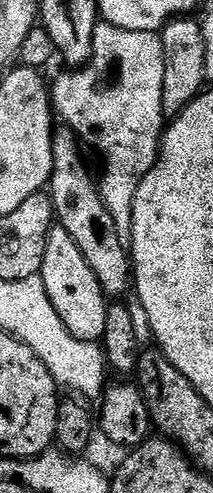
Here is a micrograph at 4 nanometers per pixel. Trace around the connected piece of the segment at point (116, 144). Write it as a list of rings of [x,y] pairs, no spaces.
[[[100,24],[95,29],[93,38],[93,56],[85,65],[71,68],[56,80],[50,87],[51,105],[54,113],[71,131],[79,135],[99,153],[99,162],[103,171],[97,174],[99,194],[103,197],[105,208],[109,208],[109,216],[113,216],[113,224],[117,224],[117,236],[127,244],[131,241],[133,228],[133,200],[137,196],[137,188],[143,177],[150,172],[159,157],[159,143],[165,129],[165,115],[161,92],[165,88],[165,52],[163,39],[158,33],[133,32],[125,28],[117,28]]]

